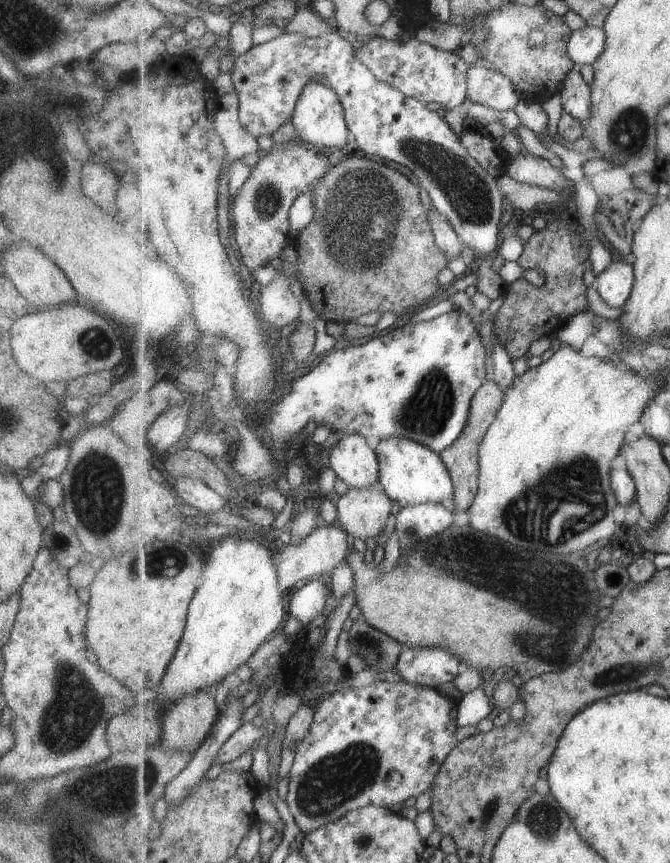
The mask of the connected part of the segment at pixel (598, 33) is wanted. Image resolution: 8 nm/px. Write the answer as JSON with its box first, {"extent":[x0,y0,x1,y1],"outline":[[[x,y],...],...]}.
{"extent":[568,27,607,65],"outline":[[[583,27],[573,31],[568,42],[569,56],[577,65],[592,65],[606,47],[607,35],[601,27]]]}

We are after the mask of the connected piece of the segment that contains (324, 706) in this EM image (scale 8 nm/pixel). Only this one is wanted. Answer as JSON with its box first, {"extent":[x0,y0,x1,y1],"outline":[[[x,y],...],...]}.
{"extent":[284,681,458,833],"outline":[[[378,681],[364,687],[349,687],[323,699],[314,714],[312,730],[296,748],[290,769],[289,790],[284,802],[299,830],[312,833],[323,825],[339,820],[349,811],[369,805],[389,809],[393,804],[431,790],[447,755],[456,747],[458,703],[422,684]]]}

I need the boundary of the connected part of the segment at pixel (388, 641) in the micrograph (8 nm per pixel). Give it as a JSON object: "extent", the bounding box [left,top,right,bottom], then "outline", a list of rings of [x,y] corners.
{"extent":[349,614,405,672],"outline":[[[360,614],[349,630],[349,650],[365,661],[365,668],[387,672],[395,668],[405,648],[397,639],[368,623]]]}

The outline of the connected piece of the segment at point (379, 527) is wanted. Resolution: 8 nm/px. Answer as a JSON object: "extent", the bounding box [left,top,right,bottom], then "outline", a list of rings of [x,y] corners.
{"extent":[334,486,393,542],"outline":[[[381,486],[350,489],[342,497],[335,498],[338,512],[334,519],[348,532],[350,538],[371,542],[383,532],[391,516],[393,499]]]}

